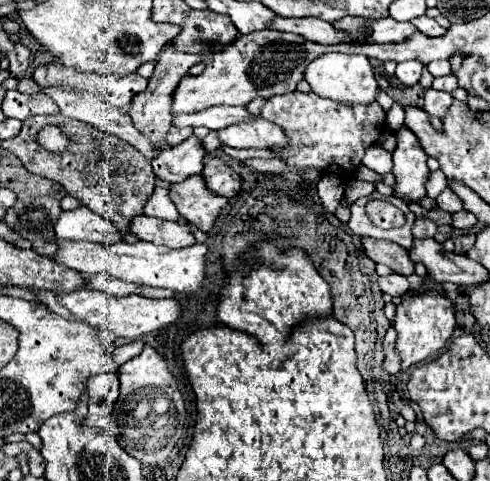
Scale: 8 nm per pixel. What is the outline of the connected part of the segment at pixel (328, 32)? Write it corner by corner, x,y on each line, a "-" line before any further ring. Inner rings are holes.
274,16
270,22
272,30
278,32
294,32
304,36
306,40
320,42
320,44
340,44
340,42
352,42
344,36
344,32
334,30
328,22
318,20
318,18
282,18

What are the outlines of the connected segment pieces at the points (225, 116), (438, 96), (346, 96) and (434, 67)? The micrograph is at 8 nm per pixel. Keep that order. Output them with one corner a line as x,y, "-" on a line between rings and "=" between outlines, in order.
212,106
194,114
178,114
172,120
172,126
206,126
208,130
220,130
228,124
238,124
240,120
250,120
252,114
244,106
=
430,88
430,90
426,90
426,96
424,96
424,110
426,110
430,116
442,118
442,116
448,112
452,100
454,100
452,94
448,94
448,92
438,92
438,90
=
324,54
324,56
318,56
306,68
306,80
312,86
312,92
316,92
322,98
334,100
342,106
376,102
378,82
374,78
374,70
372,70
368,58
360,56
360,54
=
434,60
434,62
428,64
428,70
430,70
432,76
446,76
446,74
452,74
448,60

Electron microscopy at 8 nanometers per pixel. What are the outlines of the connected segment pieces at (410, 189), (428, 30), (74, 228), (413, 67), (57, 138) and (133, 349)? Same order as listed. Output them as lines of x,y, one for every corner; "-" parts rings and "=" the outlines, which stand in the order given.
406,126
396,130
396,150
394,150
394,176
396,176
396,196
410,202
418,202
426,196
424,184
428,180
426,152
422,150
416,134
=
418,16
418,18
412,18
410,22
426,36
442,36
442,34
446,34
446,28
442,28
436,20
432,20
428,16
=
84,206
62,212
54,230
60,240
86,240
100,244
116,244
122,240
122,234
104,216
=
410,60
410,62
400,62
396,66
396,78
406,84
412,86
420,80
420,72
422,72
422,64
418,60
=
56,126
42,128
38,140
40,140
40,146
46,148
46,150
50,150
50,152
62,152
62,148
68,146
68,138
=
134,340
134,342
130,342
130,344
118,346
118,348
114,350
114,362
116,362
116,366
122,366
124,362
128,362
132,356
136,356
138,352
142,352
144,346
146,346
146,344
144,344
142,340

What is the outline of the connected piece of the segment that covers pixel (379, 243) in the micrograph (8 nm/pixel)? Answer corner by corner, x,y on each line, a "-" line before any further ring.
362,238
362,246
370,260
390,266
396,274
404,274
404,276
414,274
414,262
410,260
408,250
402,250
398,244
392,244
388,240

